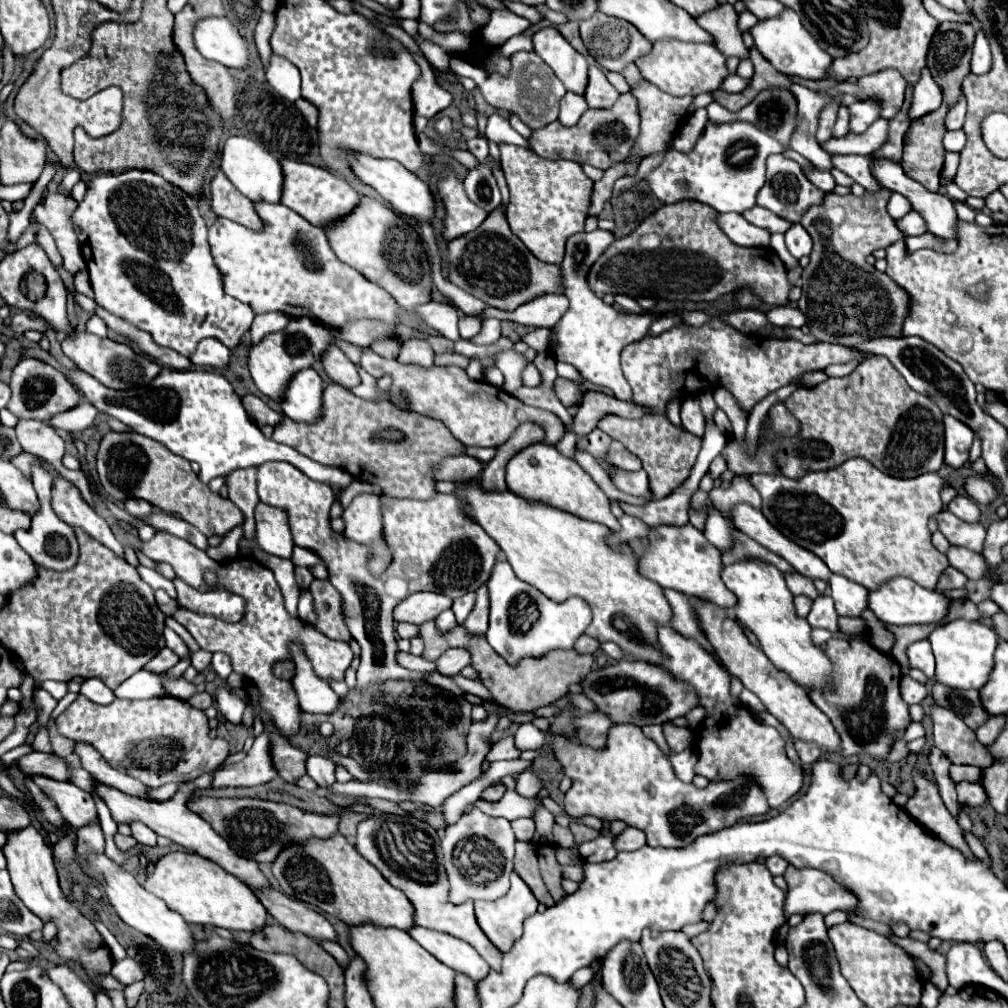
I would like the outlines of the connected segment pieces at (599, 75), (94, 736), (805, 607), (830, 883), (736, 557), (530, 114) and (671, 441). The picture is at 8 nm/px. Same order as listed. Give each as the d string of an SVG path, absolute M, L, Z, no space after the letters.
M589 66L589 84L585 100L589 108L611 108L619 98L619 92L607 82L605 74L597 66Z
M79 694L79 698L57 716L55 724L61 736L91 744L113 768L141 780L149 788L159 788L167 782L189 782L205 772L215 772L229 758L229 742L209 738L203 710L177 698L115 698L111 704L99 706Z
M798 595L794 597L795 612L797 612L797 616L801 616L801 618L805 618L805 616L809 614L812 604L813 602L811 602L807 596Z
M787 866L783 874L789 892L785 898L785 918L791 914L811 914L821 912L829 914L833 910L849 910L855 908L857 896L853 892L845 892L831 876L825 872L817 872L815 868L793 868Z
M733 530L733 540L735 540L733 550L729 550L729 552L721 552L721 558L723 558L721 562L723 562L723 564L733 564L738 562L743 556L745 556L745 554L747 554L747 556L761 558L761 560L765 560L765 562L771 562L771 564L777 566L783 574L787 574L787 572L795 572L793 566L789 566L781 556L769 552L767 548L763 548L761 544L757 544L757 542L751 540L749 536L741 534L739 530Z
M517 52L511 56L511 74L503 80L501 76L487 76L478 66L453 56L450 58L450 69L461 76L472 79L485 102L497 110L505 110L509 114L517 114L531 130L545 128L555 122L559 116L559 102L565 96L565 88L561 80L553 74L553 70L535 54L535 52Z
M645 414L643 418L637 418L637 420L605 416L599 422L599 428L603 432L607 432L613 440L619 440L631 454L635 454L641 460L645 472L649 474L649 484L653 488L655 498L669 496L689 478L689 472L691 472L697 452L701 448L701 440L697 436L689 434L687 430L675 428L667 416Z

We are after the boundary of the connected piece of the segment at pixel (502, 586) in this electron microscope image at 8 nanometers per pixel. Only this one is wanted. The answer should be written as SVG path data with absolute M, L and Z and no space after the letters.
M495 566L487 582L489 588L489 630L487 642L509 664L517 664L523 656L543 656L555 648L573 648L575 640L591 624L591 608L581 598L569 598L567 604L557 604L537 588L519 580L511 566Z

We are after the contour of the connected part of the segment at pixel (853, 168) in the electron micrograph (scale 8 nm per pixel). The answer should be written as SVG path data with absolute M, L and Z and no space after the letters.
M831 156L833 168L845 172L855 182L859 182L865 190L877 190L879 182L869 172L869 158L867 156Z

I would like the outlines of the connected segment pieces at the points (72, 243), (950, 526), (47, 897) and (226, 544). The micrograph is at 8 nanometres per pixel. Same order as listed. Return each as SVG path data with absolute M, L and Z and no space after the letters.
M55 192L55 194L45 194L43 200L33 210L35 222L45 226L51 232L63 258L63 267L72 275L86 268L77 234L73 232L73 224L69 222L71 212L75 208L77 208L77 202L73 198L67 198Z
M943 510L935 516L939 532L949 540L949 544L969 548L973 552L981 552L985 540L985 528L981 524L967 524L953 516L949 510Z
M27 826L21 832L13 832L7 834L7 844L3 848L3 854L7 858L7 870L11 874L11 882L13 882L13 890L17 892L17 896L23 900L23 904L43 922L53 922L57 926L57 946L55 952L61 960L67 962L77 962L83 966L85 974L91 980L97 980L103 974L109 974L113 968L111 956L109 956L109 948L103 944L105 940L101 938L101 934L95 930L95 926L91 924L89 918L85 918L77 906L63 894L59 880L57 880L57 870L53 866L53 856L49 846L45 844L45 840L41 838L41 834L33 828Z
M241 526L235 528L235 530L231 530L231 534L227 534L219 546L215 546L215 548L207 548L207 550L205 550L207 556L215 558L217 562L233 560L233 558L237 556L237 544L239 544L241 536L243 536L243 528L241 528Z

